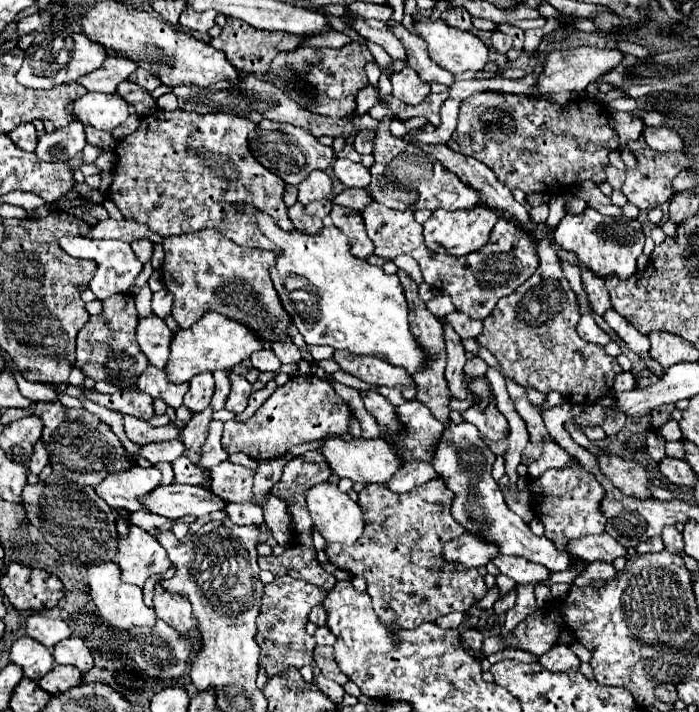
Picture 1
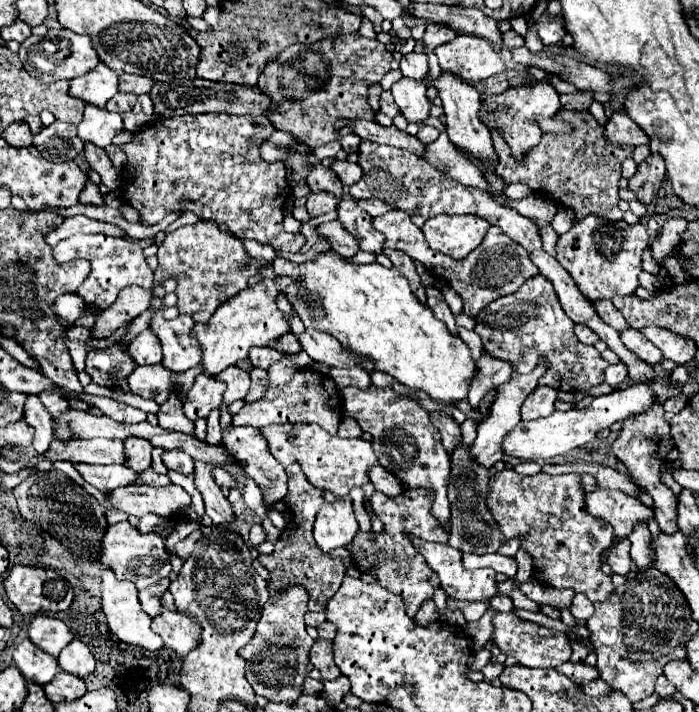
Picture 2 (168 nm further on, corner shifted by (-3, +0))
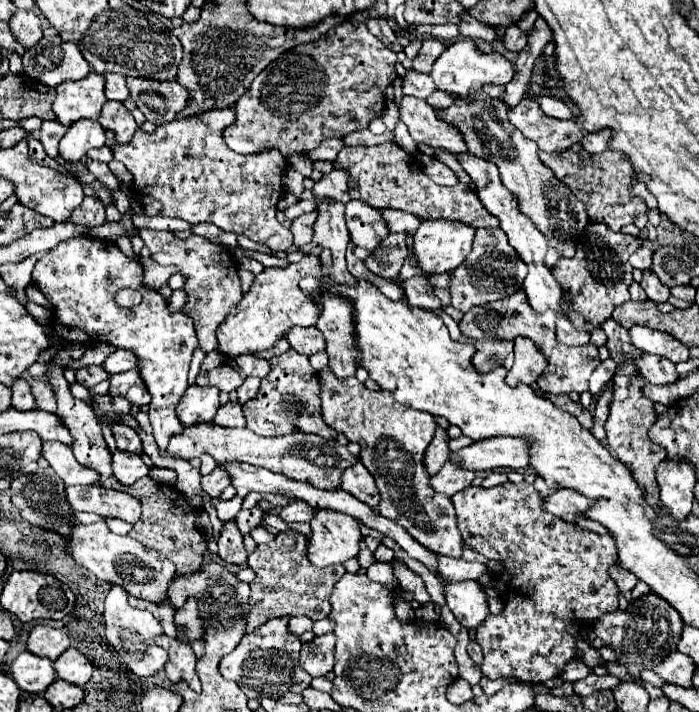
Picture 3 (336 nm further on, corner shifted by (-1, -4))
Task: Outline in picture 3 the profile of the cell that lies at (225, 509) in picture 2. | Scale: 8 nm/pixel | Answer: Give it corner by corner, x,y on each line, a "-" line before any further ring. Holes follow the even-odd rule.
234,519
224,521
224,525
222,525
222,533
218,537
218,555
224,563
236,563
236,565
246,563
248,555
244,551
242,533

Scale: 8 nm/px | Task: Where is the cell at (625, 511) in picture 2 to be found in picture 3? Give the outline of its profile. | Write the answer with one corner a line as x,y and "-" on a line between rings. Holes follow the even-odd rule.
560,489
558,493
546,497
544,509
564,521
576,521
578,517
586,517
586,509
590,509
590,499
574,493
574,489

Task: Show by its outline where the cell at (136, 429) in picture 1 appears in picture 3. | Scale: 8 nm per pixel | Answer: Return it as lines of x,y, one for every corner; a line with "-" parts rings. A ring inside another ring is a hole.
116,449
112,453
112,471
122,485
132,485
134,481
148,475
148,467
140,459
140,455
126,453
122,449

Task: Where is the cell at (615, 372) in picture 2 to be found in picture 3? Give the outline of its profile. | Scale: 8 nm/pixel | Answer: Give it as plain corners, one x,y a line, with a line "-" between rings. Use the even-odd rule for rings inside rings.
612,359
602,361
590,377
590,393
600,395
606,387
610,387
614,373
616,373
616,363

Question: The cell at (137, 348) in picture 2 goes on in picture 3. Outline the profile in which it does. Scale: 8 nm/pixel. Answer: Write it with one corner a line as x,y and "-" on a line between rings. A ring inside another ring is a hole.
118,349
114,351
106,361
104,361
104,369
112,375
112,373
122,373
128,369
136,369
136,357
134,353
126,351
126,349

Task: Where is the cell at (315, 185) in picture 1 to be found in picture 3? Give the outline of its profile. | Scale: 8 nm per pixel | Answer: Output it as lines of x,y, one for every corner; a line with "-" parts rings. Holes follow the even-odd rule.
312,211
312,213
300,215
298,219
292,221
290,231
292,231
292,235
294,235
294,245
296,245
296,247
302,247
302,245
310,243
310,239
312,239
312,225
314,225
316,217
318,217
318,213

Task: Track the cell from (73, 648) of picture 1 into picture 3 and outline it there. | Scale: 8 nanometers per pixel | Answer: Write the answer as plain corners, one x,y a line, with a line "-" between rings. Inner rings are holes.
70,647
66,649
56,661
54,661
56,675
72,685
86,685
90,675
92,675
92,663
78,649

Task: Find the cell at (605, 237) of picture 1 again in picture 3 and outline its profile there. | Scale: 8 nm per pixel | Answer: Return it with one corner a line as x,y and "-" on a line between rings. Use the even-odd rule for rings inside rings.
590,223
576,243
576,255
558,259
552,273
562,287
570,289
572,305
568,315
576,329
592,331
600,327
618,305
630,301
628,287
632,283
632,265
628,259
640,247
642,239
638,235
614,233
604,223

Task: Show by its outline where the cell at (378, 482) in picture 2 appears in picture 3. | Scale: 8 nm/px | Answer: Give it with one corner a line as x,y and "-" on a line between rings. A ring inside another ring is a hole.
356,463
342,473
342,487
362,503
370,507
378,505
378,487
374,485
374,477
370,477
370,471
362,463

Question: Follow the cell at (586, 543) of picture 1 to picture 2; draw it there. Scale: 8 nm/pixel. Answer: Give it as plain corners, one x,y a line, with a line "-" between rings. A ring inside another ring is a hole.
624,539
624,541
618,543
616,547
612,547
612,549
610,549
610,555
608,555
606,559
608,559
608,565
612,567
614,573
618,573
618,575
628,575
628,571
632,569
628,539

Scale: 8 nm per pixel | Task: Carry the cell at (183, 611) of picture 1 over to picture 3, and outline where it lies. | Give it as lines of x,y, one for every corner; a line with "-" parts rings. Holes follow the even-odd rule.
156,637
156,643
168,651
168,661
166,661
166,675
172,683
186,679
188,685
198,693
200,691
200,681
198,675
194,671
194,663
196,663
196,655
192,651
192,647
184,641
178,641
178,637

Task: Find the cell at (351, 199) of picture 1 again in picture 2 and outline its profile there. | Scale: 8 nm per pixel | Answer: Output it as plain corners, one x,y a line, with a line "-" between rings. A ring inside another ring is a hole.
364,199
364,201
358,201
360,207
366,209
366,213
370,213
372,217
378,217
378,215
384,215
388,211
394,211
396,207
394,205
388,205
384,201
378,201
378,199

